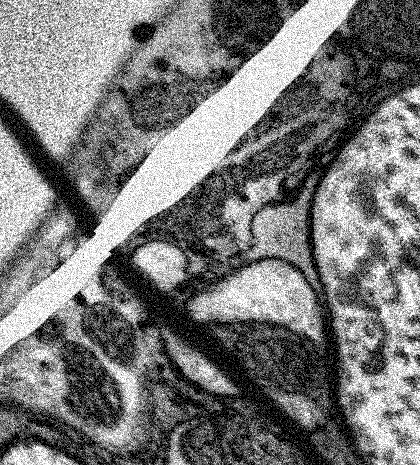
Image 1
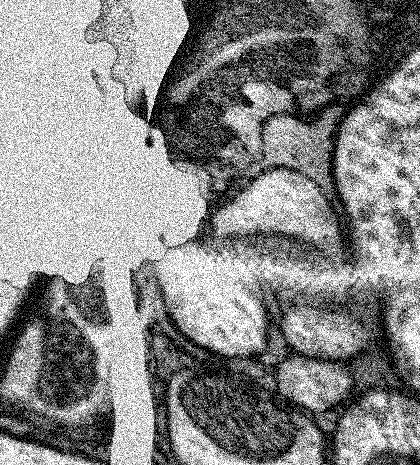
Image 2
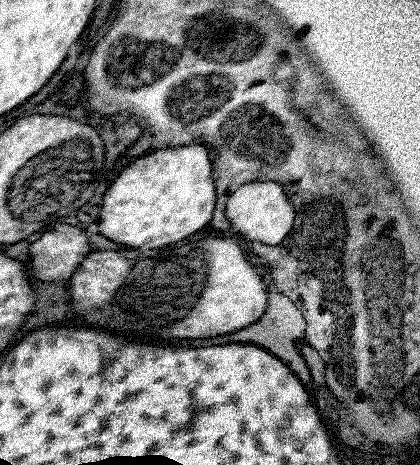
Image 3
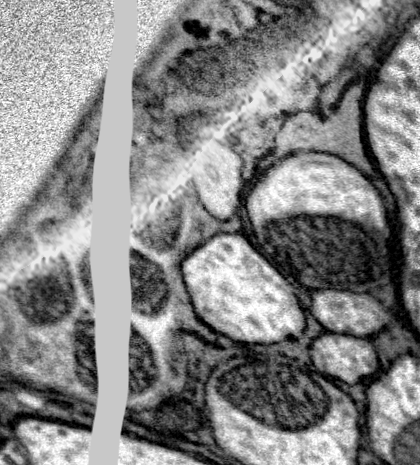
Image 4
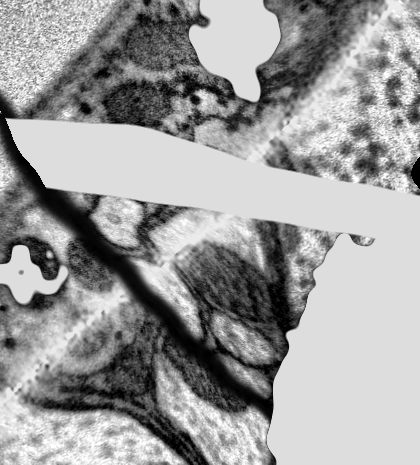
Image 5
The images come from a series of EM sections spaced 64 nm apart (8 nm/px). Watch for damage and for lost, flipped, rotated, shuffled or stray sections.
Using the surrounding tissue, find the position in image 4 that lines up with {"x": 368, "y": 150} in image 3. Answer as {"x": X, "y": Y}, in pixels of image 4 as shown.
{"x": 88, "y": 122}

